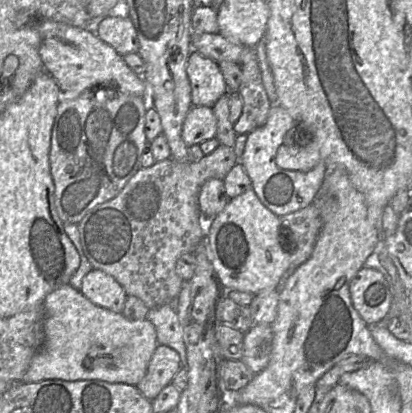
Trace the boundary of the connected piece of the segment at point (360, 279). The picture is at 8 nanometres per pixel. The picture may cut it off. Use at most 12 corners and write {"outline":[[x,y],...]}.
{"outline":[[362,267],[352,304],[369,325],[389,312],[392,293],[378,270]]}

